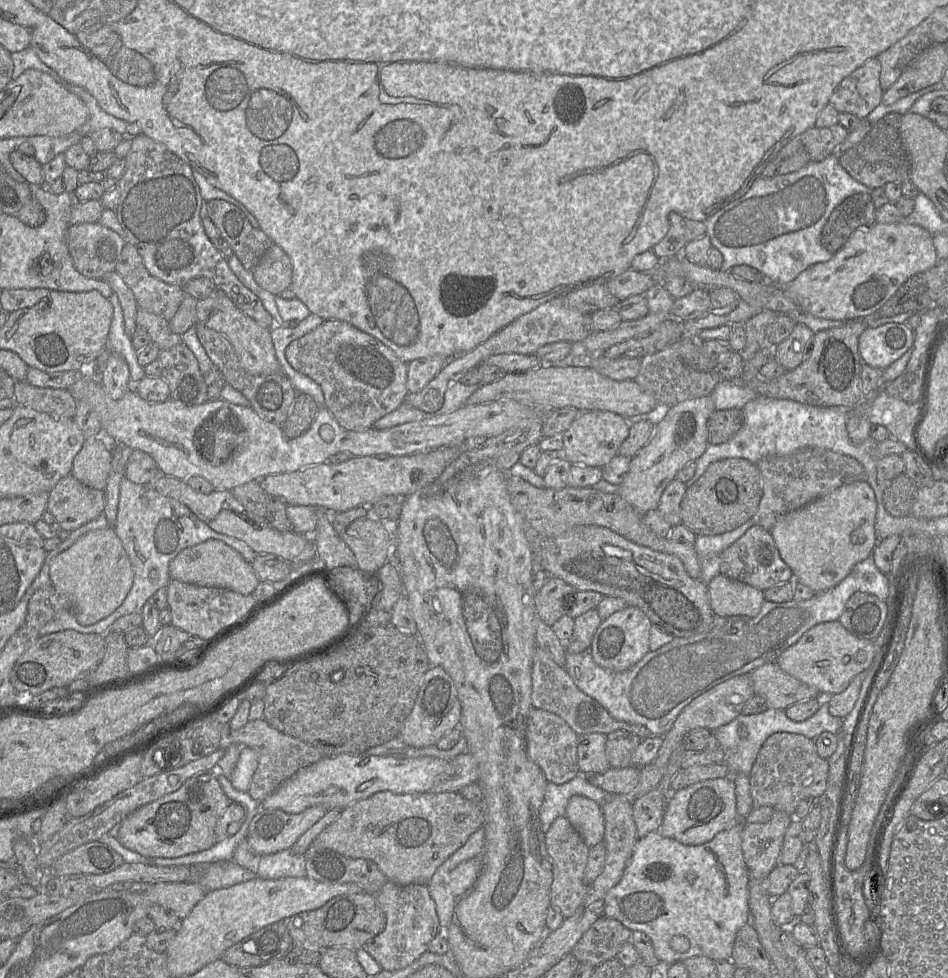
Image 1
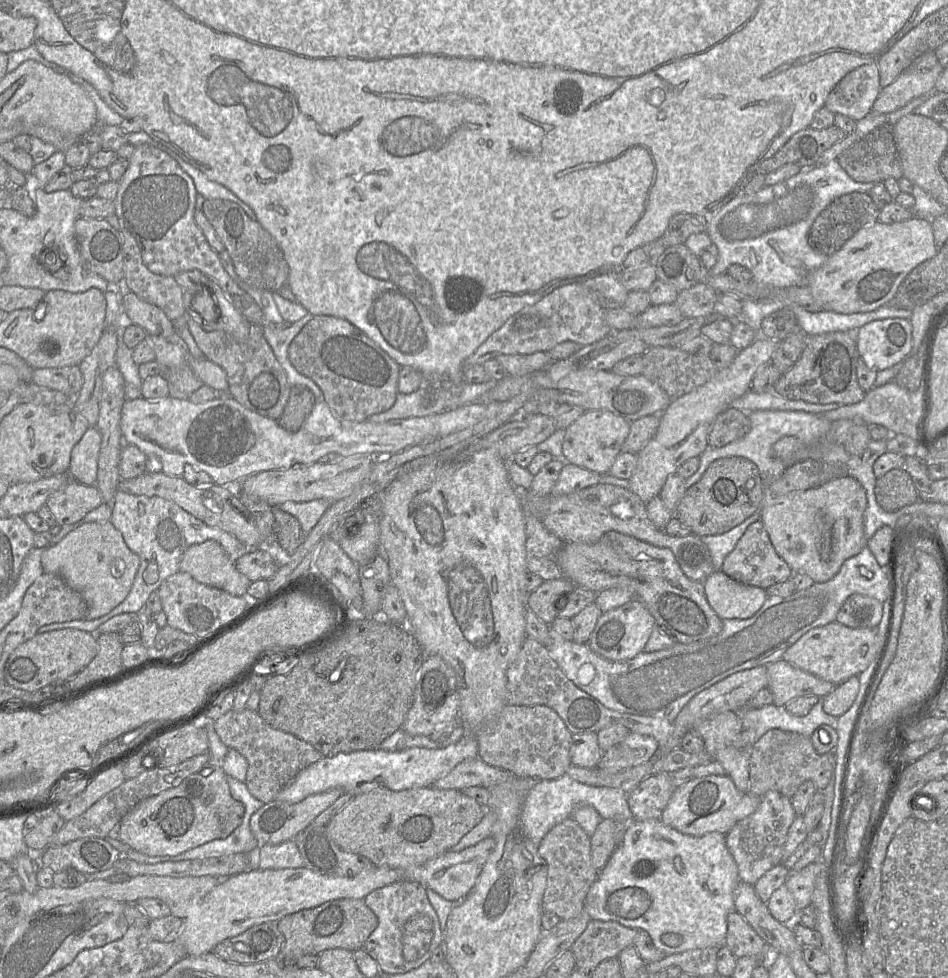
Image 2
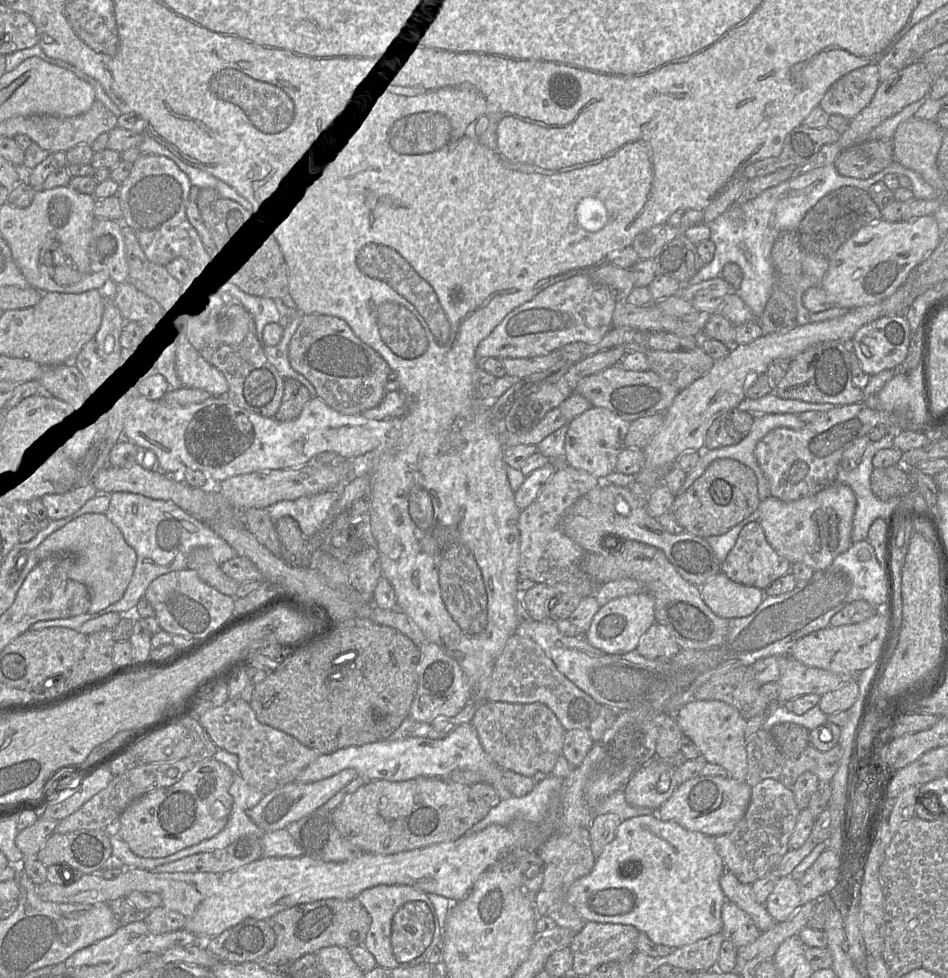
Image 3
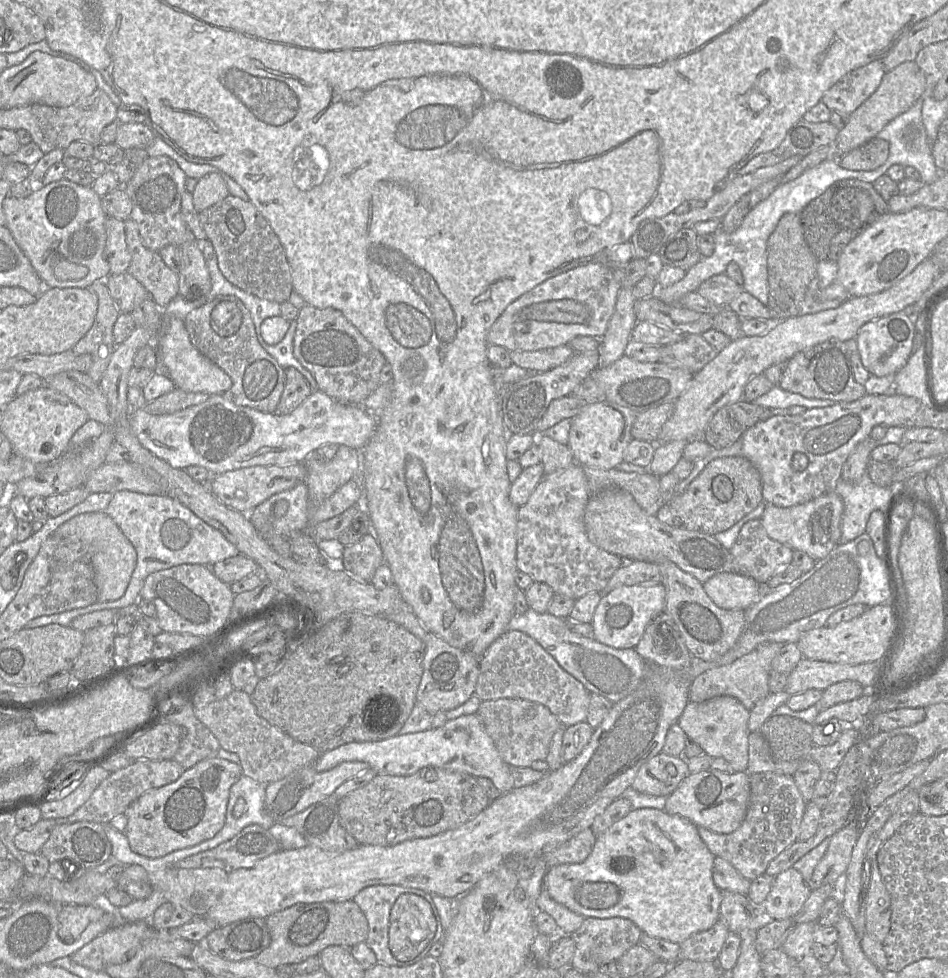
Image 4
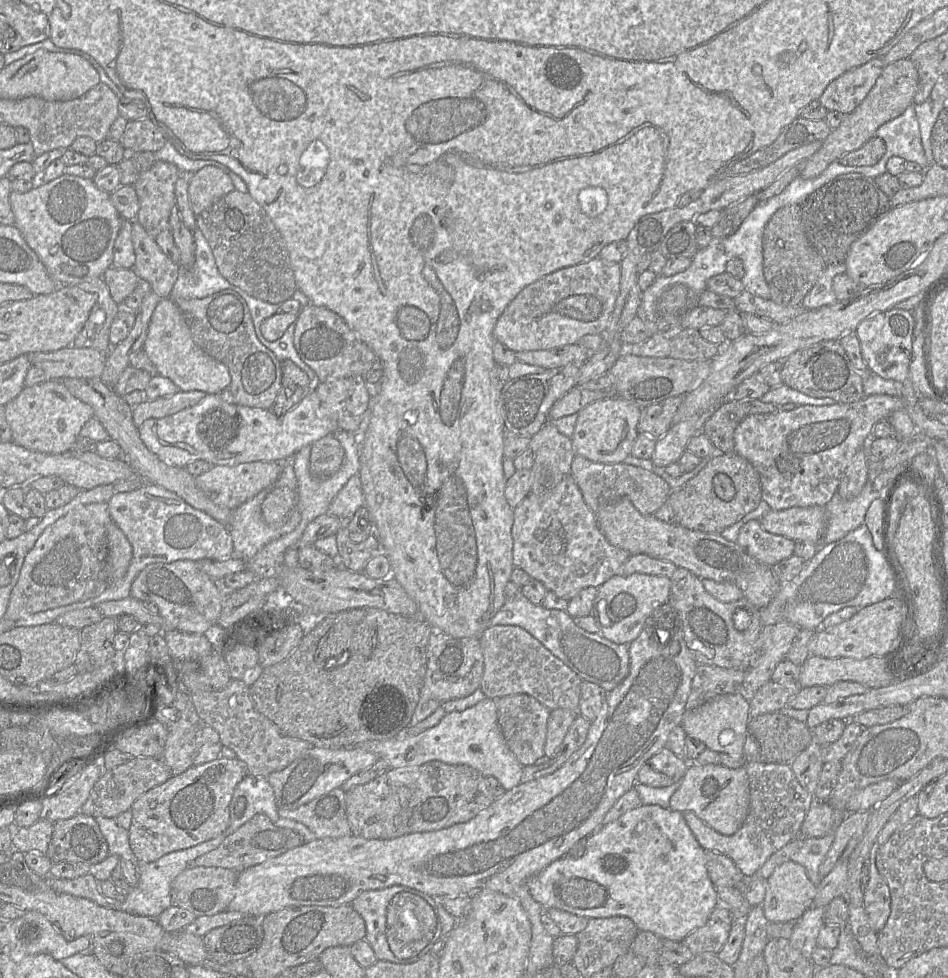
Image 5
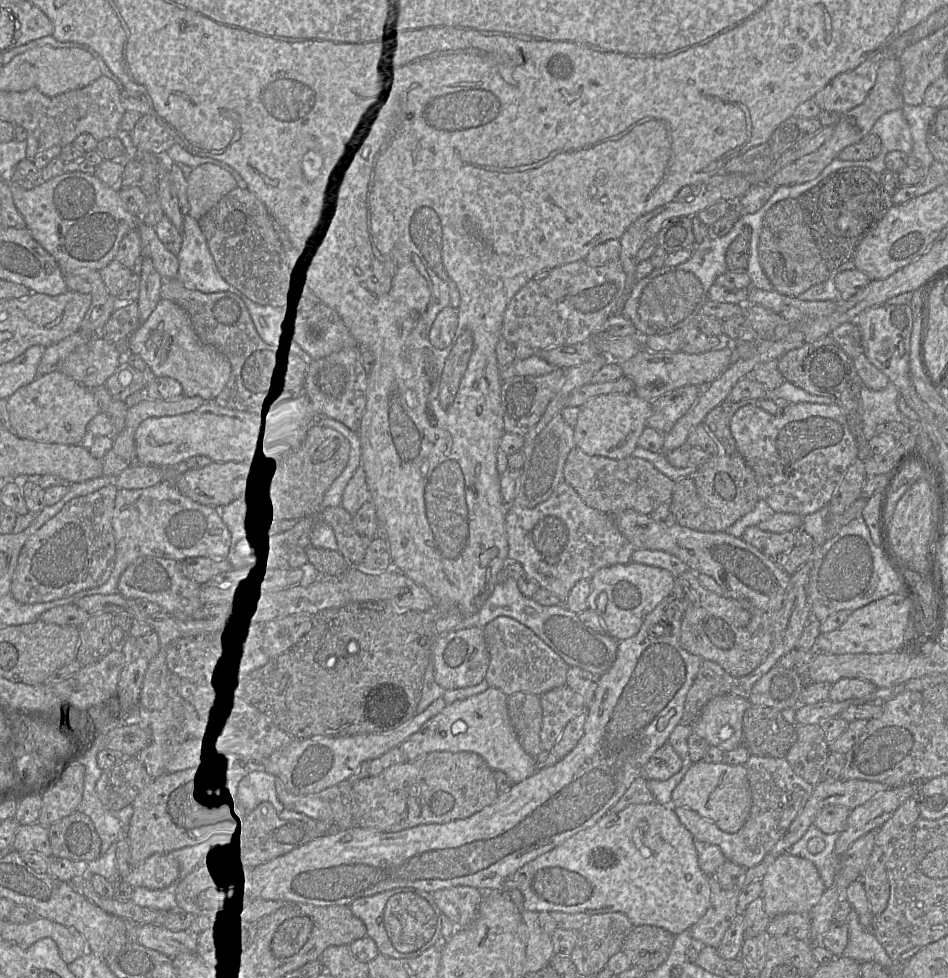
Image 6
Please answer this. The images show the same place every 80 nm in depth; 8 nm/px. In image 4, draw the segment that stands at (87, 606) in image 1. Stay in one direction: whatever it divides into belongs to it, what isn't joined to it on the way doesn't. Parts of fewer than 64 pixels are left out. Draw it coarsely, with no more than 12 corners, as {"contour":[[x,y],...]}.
{"contour":[[106,512],[79,514],[55,536],[87,546],[98,601],[121,598],[137,552]]}

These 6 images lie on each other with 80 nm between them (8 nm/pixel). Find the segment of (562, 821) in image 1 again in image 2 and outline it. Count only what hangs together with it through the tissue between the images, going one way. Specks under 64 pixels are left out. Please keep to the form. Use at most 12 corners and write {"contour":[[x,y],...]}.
{"contour":[[569,817],[538,852],[542,904],[561,920],[583,911],[599,874],[590,837]]}

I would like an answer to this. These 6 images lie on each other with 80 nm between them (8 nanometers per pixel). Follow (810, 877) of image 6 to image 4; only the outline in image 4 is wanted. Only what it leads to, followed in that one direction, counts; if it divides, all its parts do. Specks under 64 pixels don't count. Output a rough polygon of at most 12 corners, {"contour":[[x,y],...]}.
{"contour":[[791,867],[759,907],[766,920],[795,916],[812,890]]}

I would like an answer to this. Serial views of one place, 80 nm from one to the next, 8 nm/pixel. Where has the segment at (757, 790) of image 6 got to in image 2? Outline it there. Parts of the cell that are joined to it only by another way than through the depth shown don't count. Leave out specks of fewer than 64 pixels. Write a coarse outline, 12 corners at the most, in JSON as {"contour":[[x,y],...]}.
{"contour":[[775,790],[727,834],[740,881],[782,863],[796,817]]}

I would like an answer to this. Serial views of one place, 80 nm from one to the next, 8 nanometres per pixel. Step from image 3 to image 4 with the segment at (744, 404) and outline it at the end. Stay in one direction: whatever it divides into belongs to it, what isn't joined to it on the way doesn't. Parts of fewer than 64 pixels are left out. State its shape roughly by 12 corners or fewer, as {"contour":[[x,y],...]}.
{"contour":[[774,385],[752,401],[764,408],[830,407],[832,400],[809,399]]}

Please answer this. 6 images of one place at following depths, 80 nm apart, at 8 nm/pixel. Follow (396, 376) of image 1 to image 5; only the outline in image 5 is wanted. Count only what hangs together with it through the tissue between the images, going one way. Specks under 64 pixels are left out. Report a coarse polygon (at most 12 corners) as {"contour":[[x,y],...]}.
{"contour":[[309,304],[294,346],[320,382],[378,361],[335,312]]}

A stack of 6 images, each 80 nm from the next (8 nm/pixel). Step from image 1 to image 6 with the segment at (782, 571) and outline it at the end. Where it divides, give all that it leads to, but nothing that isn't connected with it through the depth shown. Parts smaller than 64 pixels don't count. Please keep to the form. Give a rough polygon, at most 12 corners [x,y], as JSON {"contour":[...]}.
{"contour":[[747,527],[741,538],[772,559],[792,549],[795,532]]}

